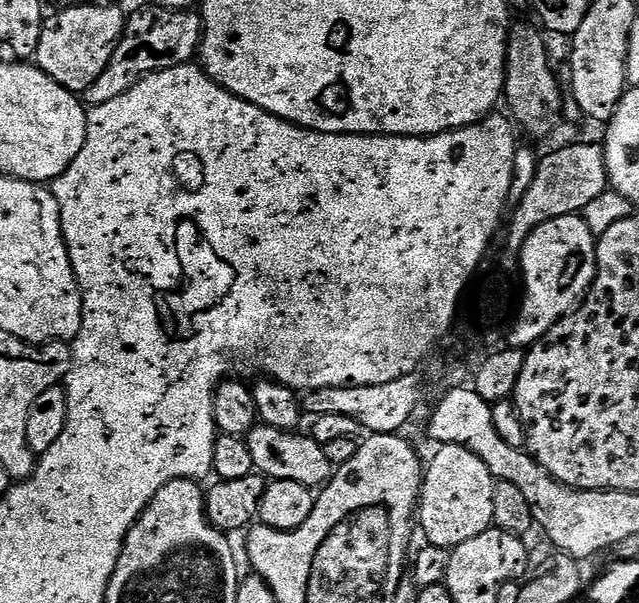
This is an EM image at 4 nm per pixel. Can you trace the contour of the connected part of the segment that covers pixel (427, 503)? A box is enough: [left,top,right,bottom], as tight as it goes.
[419,445,495,551]

